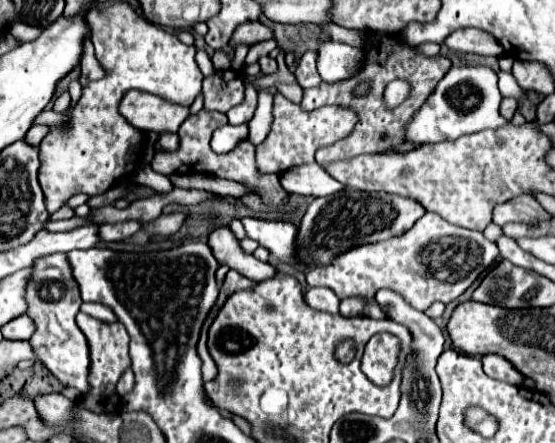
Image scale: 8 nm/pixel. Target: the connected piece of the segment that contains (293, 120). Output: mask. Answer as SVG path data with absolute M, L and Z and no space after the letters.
M275 93L273 105L273 125L267 139L257 145L257 169L259 173L285 173L293 165L313 163L315 151L319 147L331 145L343 137L347 137L357 121L357 115L351 109L343 107L321 107L315 111L303 111L299 105L285 99L281 93Z

